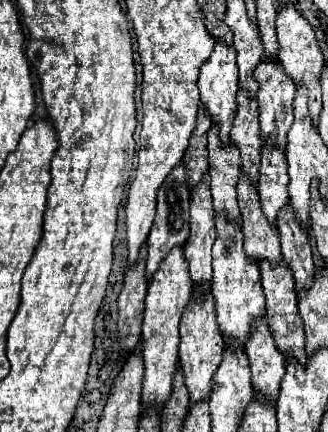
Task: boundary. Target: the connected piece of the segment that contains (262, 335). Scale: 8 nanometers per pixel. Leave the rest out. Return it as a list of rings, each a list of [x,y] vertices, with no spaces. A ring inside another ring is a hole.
[[[266,318],[258,322],[254,338],[250,338],[246,344],[246,354],[252,368],[254,396],[262,404],[276,404],[280,396],[280,382],[286,370],[286,358],[282,358],[282,352],[274,346],[270,330],[266,330]]]

